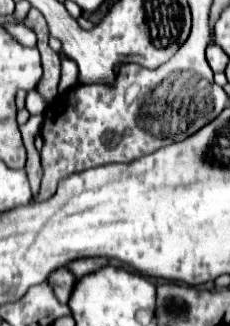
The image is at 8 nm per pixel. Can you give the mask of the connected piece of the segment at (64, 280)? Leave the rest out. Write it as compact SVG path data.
M59 268L47 276L47 282L51 282L51 288L55 290L55 298L59 298L59 302L67 304L73 284L75 284L75 276L67 268Z

